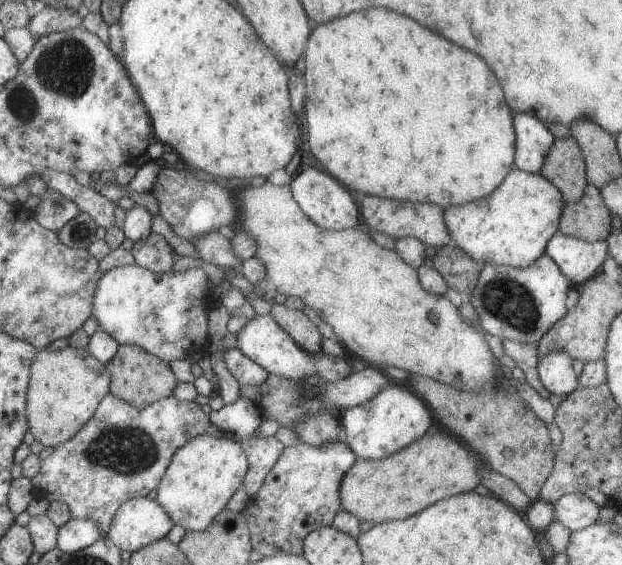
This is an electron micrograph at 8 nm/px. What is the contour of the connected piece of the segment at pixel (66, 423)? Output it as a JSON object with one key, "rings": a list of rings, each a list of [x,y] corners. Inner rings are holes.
{"rings":[[[69,345],[65,346],[63,349],[60,350],[38,350],[36,356],[34,357],[32,368],[31,368],[31,375],[30,375],[30,382],[28,385],[28,394],[27,394],[27,413],[28,413],[28,429],[34,435],[35,440],[42,443],[44,447],[47,446],[55,447],[69,441],[72,437],[75,437],[79,430],[85,425],[95,413],[95,410],[99,407],[101,400],[110,393],[110,383],[111,383],[111,376],[107,367],[107,364],[101,363],[98,359],[95,359],[89,352],[87,348],[73,348]]]}

